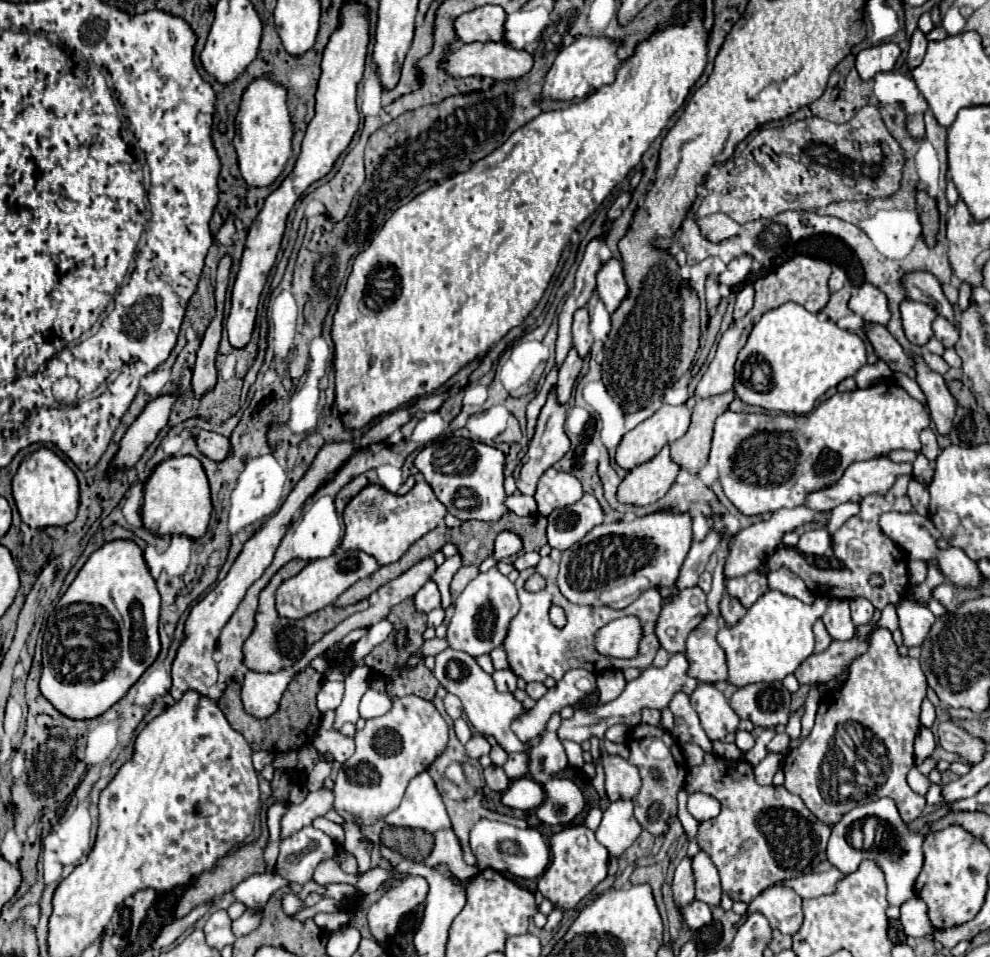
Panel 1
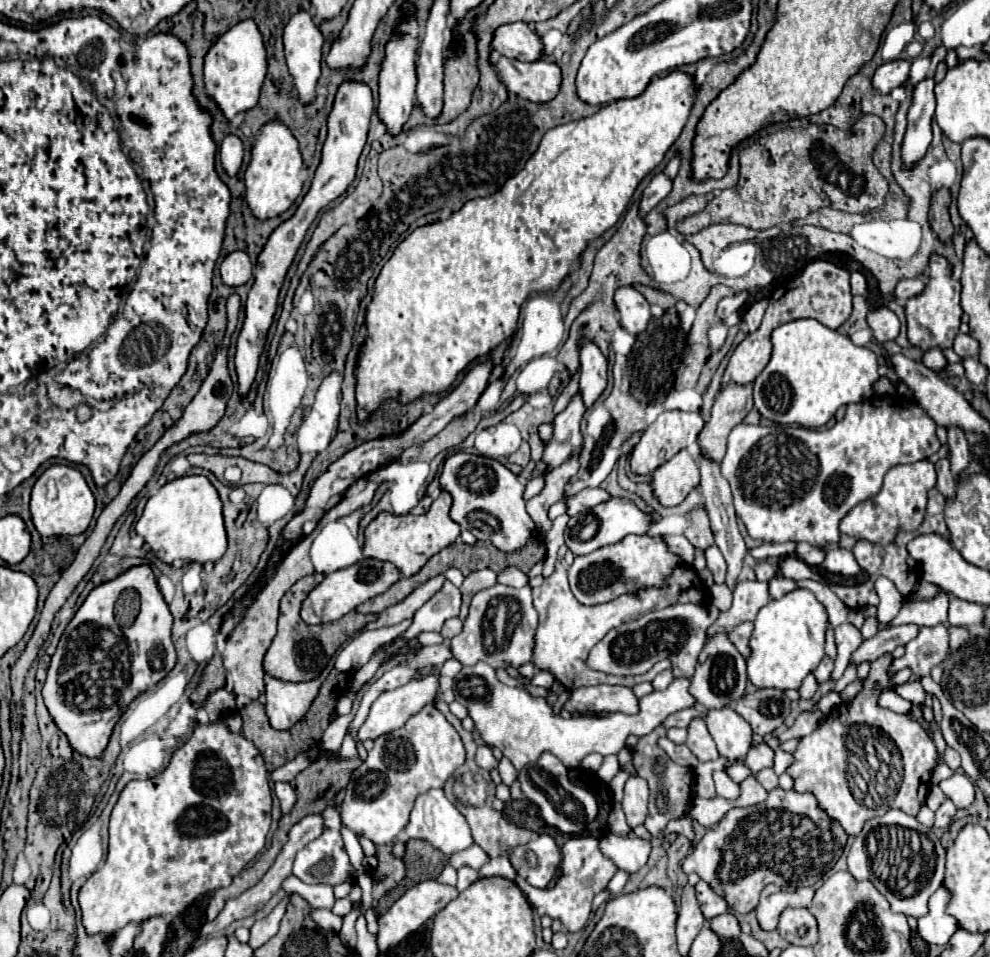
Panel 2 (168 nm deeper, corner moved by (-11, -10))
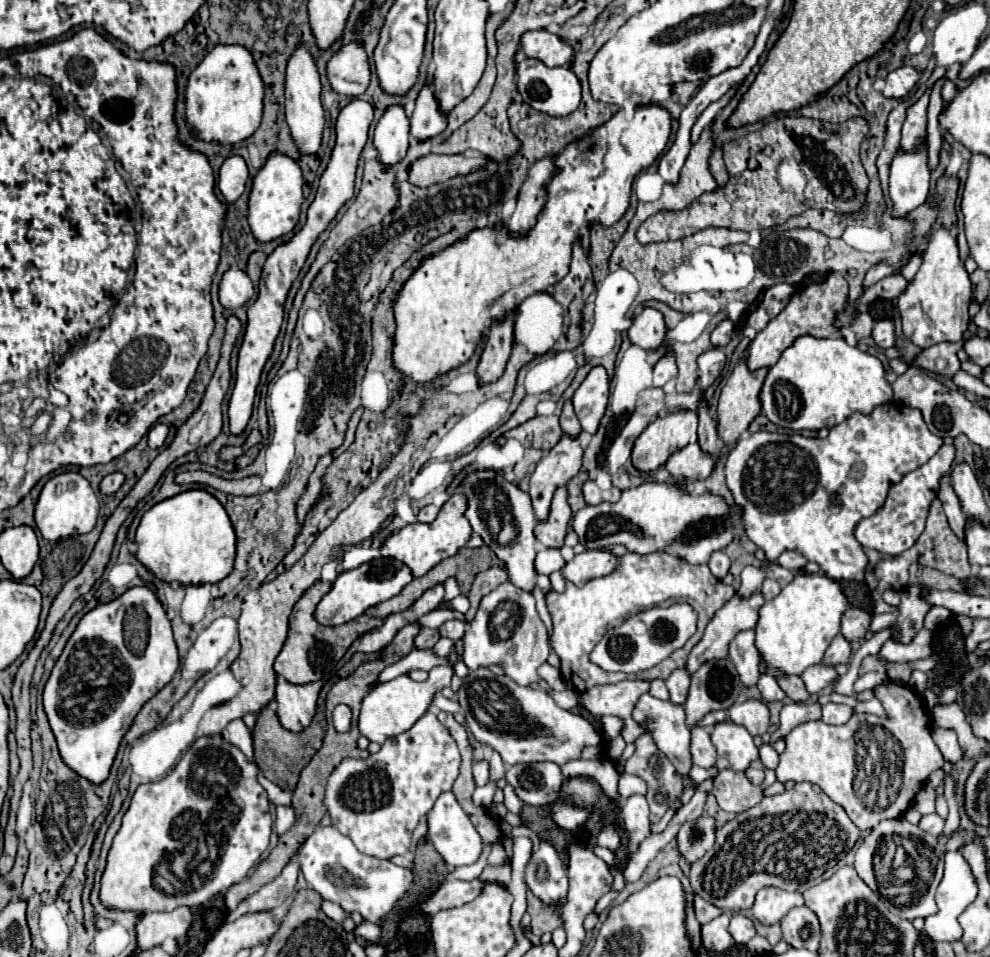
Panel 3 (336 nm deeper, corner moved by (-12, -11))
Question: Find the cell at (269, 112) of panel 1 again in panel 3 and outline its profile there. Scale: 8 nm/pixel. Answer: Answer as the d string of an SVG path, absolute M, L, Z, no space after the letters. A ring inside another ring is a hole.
M272 151L266 163L256 173L256 177L252 179L252 191L248 201L248 223L258 241L272 241L294 229L300 217L300 205L304 201L302 187L304 179L298 161L280 151Z

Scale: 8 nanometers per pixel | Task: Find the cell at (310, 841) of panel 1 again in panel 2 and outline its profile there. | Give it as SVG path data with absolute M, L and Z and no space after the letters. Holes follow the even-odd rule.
M329 806L323 812L323 834L297 852L297 858L293 864L293 874L305 884L329 884L329 886L337 886L355 876L355 868L349 862L349 856L347 856L343 840L341 840L341 816L333 806Z

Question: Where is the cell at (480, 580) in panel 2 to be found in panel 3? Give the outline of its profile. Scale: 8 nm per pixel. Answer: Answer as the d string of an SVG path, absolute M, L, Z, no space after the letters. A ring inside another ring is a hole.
M492 567L492 569L482 571L482 573L476 575L476 579L474 579L472 587L470 587L470 593L468 593L470 609L468 609L466 615L464 615L464 617L466 617L466 623L470 623L470 621L474 619L474 615L476 615L476 607L478 607L480 599L482 599L488 591L496 589L496 587L498 587L500 583L504 583L504 581L506 581L506 571L500 569L500 567Z

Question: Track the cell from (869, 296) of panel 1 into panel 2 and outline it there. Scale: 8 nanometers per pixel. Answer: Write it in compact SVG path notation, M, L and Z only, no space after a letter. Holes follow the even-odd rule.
M881 306L873 312L869 312L867 322L869 322L869 328L873 332L873 338L879 342L895 340L899 336L899 318L887 306Z

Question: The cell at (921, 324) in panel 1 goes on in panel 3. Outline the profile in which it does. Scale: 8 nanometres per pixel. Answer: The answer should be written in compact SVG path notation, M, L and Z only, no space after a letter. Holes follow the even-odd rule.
M936 229L928 241L928 249L922 255L922 265L906 291L898 297L898 309L902 315L902 329L908 341L918 347L932 347L936 343L962 341L962 333L970 321L970 297L972 283L964 265L958 259L956 239L944 229Z

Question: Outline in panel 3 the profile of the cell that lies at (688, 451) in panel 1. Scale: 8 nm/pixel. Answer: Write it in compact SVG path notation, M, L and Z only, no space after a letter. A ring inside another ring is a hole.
M744 357L722 387L718 401L718 437L722 443L734 445L760 413L760 387L768 369L748 371Z

